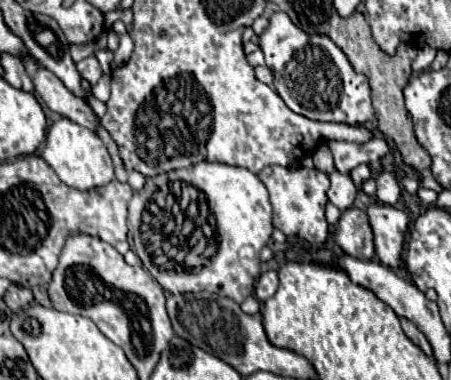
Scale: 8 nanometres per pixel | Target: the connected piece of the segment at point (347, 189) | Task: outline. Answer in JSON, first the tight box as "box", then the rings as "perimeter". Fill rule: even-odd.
{"box":[327,172,357,208],"perimeter":[[[331,172],[329,174],[331,180],[331,188],[327,192],[329,202],[333,202],[337,208],[341,206],[353,206],[355,194],[357,194],[357,186],[353,184],[349,174],[341,174],[341,172]]]}

